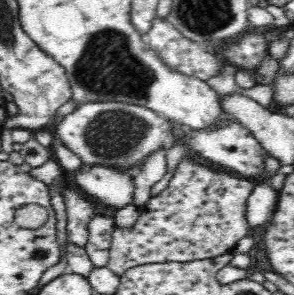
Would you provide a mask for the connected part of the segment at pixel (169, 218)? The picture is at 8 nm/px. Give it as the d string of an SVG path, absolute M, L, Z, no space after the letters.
M184 157L178 164L173 178L165 190L151 196L143 206L138 207L138 218L129 227L115 225L111 233L109 262L107 267L116 275L123 276L129 268L141 264L157 264L163 262L187 262L216 258L227 254L237 247L239 239L247 236L251 227L245 224L244 206L251 192L253 180L236 176L211 167L192 157Z

